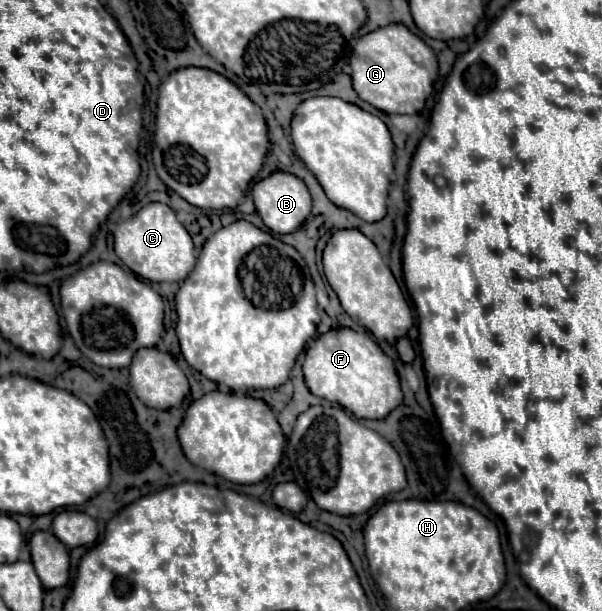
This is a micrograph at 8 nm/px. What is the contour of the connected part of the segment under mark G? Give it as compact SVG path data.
M400 24L382 26L358 38L352 48L350 68L358 96L386 114L418 114L432 94L432 82L438 76L438 62L432 48Z

